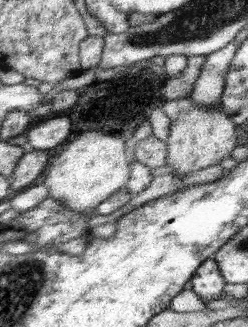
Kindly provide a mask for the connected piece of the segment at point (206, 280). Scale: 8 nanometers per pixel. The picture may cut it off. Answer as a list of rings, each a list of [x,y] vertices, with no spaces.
[[[214,258],[206,259],[191,281],[193,283],[191,290],[205,303],[225,296],[223,289],[227,283]]]

